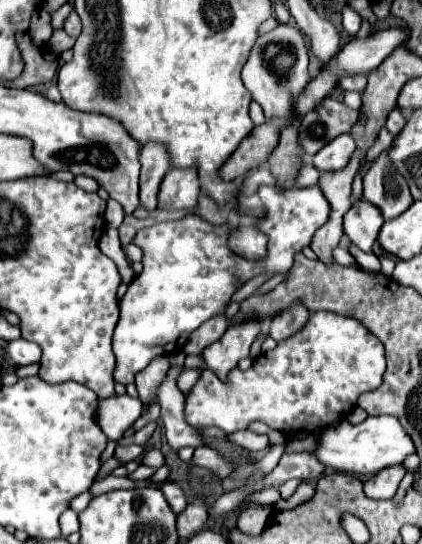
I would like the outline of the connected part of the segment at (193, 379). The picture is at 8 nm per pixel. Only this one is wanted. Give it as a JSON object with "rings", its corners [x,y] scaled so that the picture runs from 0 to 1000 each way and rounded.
{"rings":[[[434,678],[434,686],[429,686],[424,697],[419,697],[424,719],[443,730],[443,726],[453,722],[457,708],[467,704],[467,697],[472,697],[472,682],[467,682],[467,678]]]}

